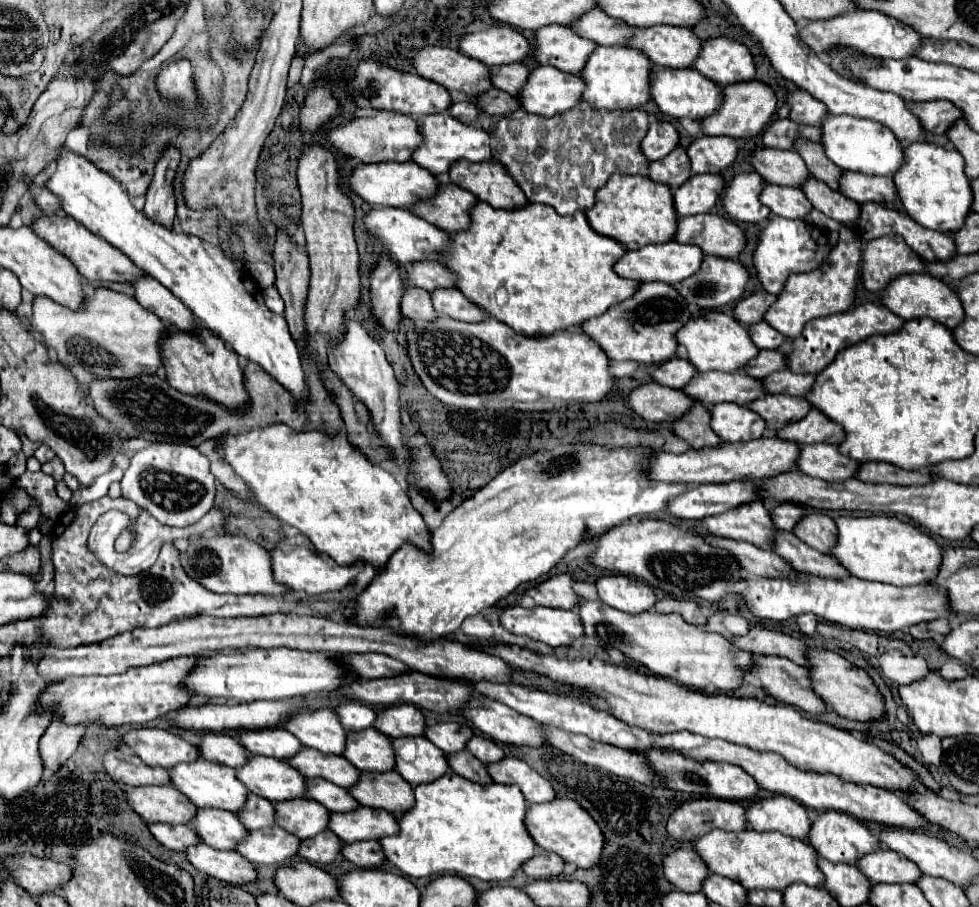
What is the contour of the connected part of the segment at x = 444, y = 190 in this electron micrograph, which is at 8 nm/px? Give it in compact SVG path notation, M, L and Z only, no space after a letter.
M444 183L440 185L438 195L418 203L414 213L448 233L458 233L470 227L470 211L476 203L478 199L470 191L464 191L454 183Z

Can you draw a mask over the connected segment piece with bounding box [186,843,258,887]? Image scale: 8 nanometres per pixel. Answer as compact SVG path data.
M198 843L194 847L188 847L186 855L198 871L216 877L224 883L242 887L258 879L256 867L248 859L244 859L238 851L218 851L206 843Z

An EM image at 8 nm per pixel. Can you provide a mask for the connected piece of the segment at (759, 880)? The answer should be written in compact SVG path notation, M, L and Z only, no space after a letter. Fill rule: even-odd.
M714 829L692 843L704 863L710 867L712 873L730 877L738 881L748 891L752 889L780 889L784 891L792 883L806 883L810 887L822 887L824 875L818 867L818 851L806 841L790 839L784 835L774 833L758 833L754 829L740 831L740 833L726 833Z

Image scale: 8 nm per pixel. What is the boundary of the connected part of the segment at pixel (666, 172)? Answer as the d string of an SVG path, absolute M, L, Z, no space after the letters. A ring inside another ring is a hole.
M676 147L664 159L652 161L650 169L648 169L648 177L658 181L658 183L666 183L672 189L676 189L682 183L686 183L692 177L690 157L686 155L686 149L684 147Z

